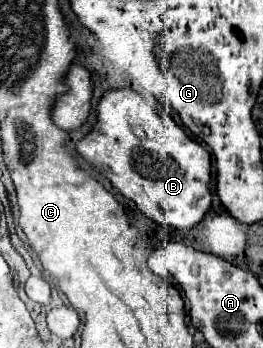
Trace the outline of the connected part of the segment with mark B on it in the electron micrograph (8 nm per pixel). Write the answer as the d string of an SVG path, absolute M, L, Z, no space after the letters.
M130 88L110 90L102 96L102 100L98 102L98 122L94 130L84 140L78 142L76 150L98 172L102 172L102 176L106 176L122 196L136 202L142 214L146 214L150 220L162 226L190 230L204 218L204 214L212 206L212 192L210 192L212 164L208 150L198 142L192 142L188 134L182 130L182 126L178 126L172 118L170 122L162 120L144 102L144 98Z

